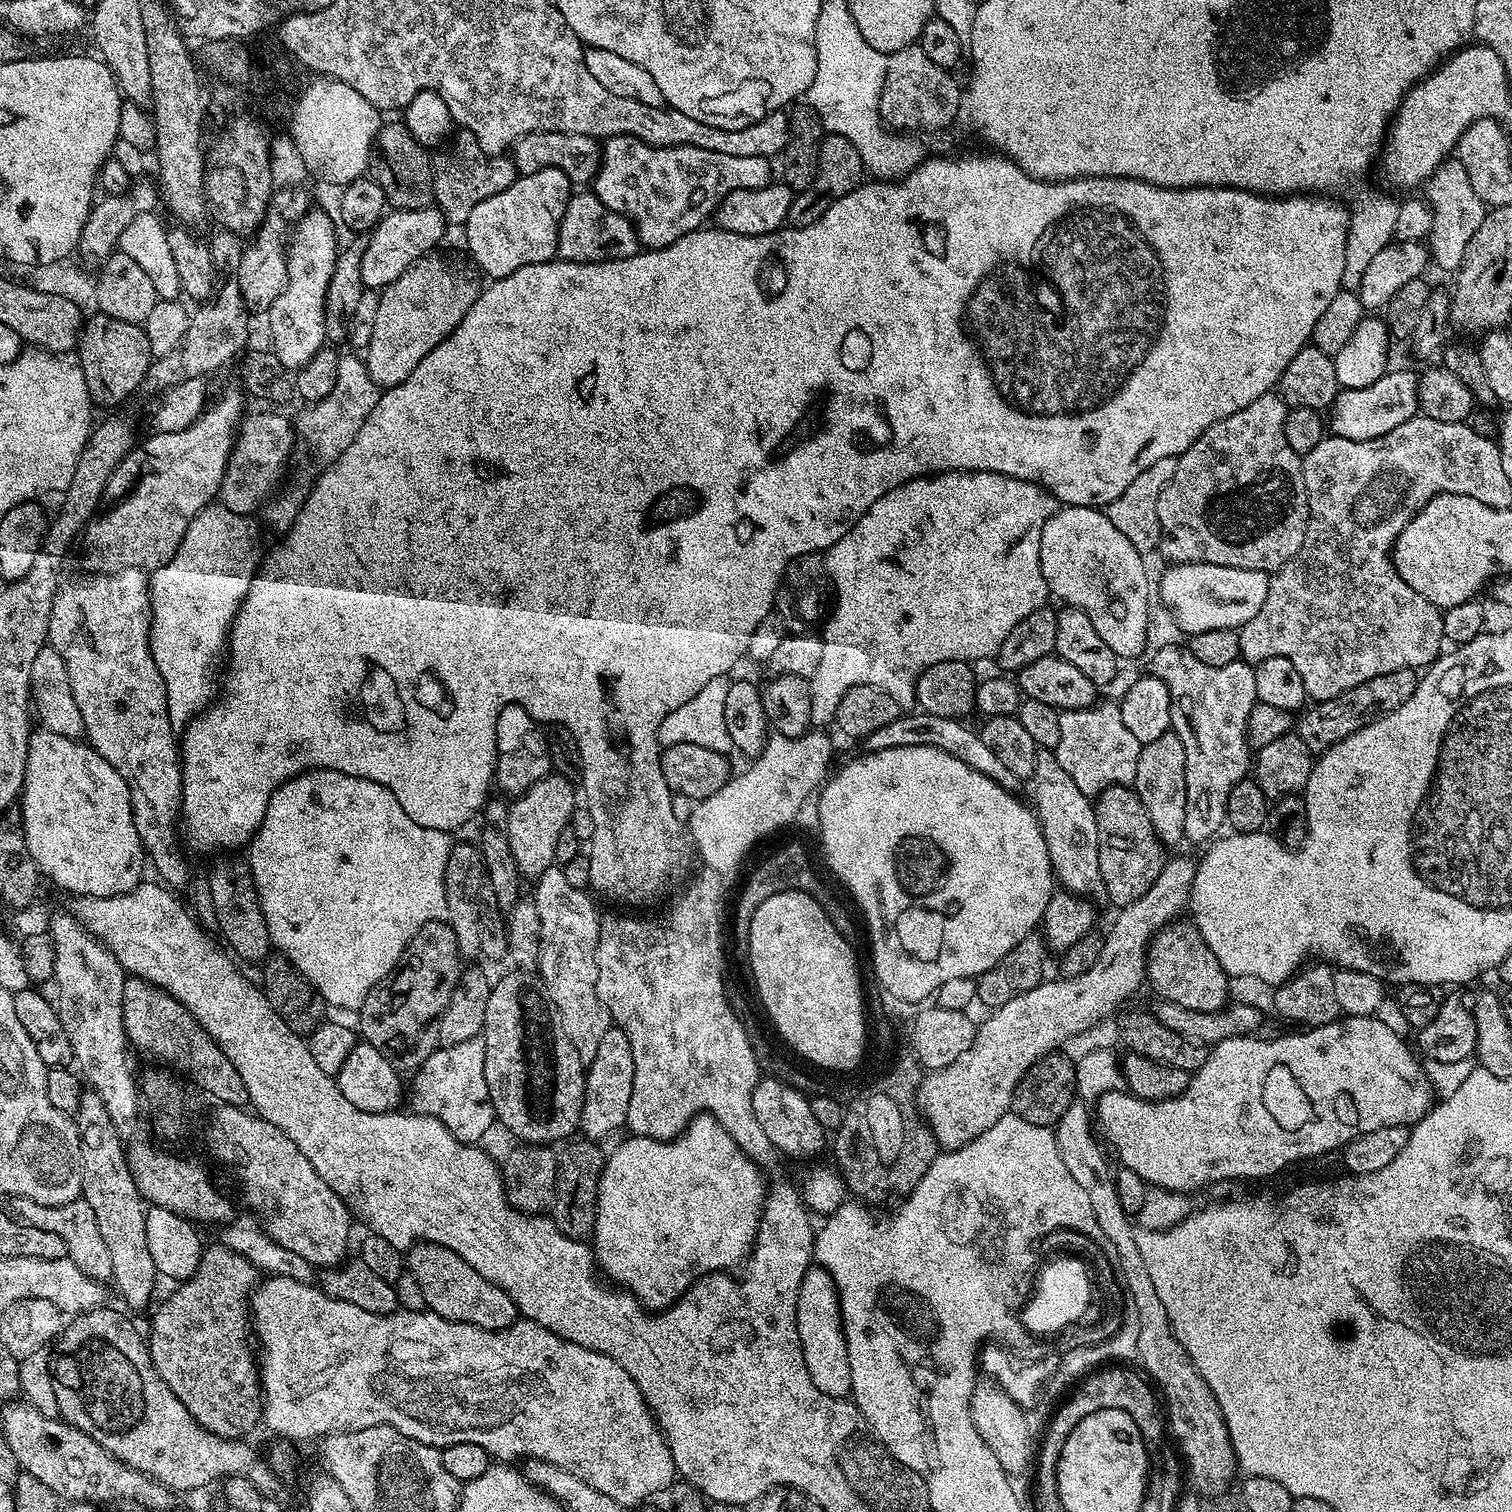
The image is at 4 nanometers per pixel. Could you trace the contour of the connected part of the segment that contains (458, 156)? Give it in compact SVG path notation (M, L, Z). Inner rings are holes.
M457 131L444 150L444 157L434 164L432 191L435 207L443 213L449 225L463 226L470 218L470 210L474 210L478 202L506 190L516 181L515 163L507 155L487 156L482 146L478 146L478 138L473 132Z

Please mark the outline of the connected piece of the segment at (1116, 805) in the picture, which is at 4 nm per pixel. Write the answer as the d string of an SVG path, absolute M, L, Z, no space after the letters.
M1115 784L1095 797L1094 807L1098 822L1098 870L1104 883L1103 895L1119 910L1130 906L1130 902L1138 902L1150 886L1162 874L1166 863L1165 845L1161 844L1154 830L1154 822L1150 822L1150 814L1146 814L1146 806L1142 806L1142 798L1135 787L1127 784Z

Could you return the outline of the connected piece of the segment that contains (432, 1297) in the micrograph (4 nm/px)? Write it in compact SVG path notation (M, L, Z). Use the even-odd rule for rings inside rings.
M427 1242L413 1244L406 1256L406 1268L414 1278L418 1278L418 1286L422 1286L422 1294L426 1294L427 1311L438 1314L443 1320L473 1324L488 1332L501 1332L518 1319L516 1304L506 1290L482 1278L470 1262L446 1246Z

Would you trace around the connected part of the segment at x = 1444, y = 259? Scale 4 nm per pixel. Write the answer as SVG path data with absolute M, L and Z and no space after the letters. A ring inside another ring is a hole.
M1445 158L1437 165L1428 177L1426 187L1428 187L1426 203L1432 213L1432 228L1426 237L1426 247L1430 253L1431 263L1452 274L1464 261L1466 246L1470 246L1474 230L1482 226L1486 205L1478 198L1478 194L1474 194L1474 186L1470 186L1470 177L1466 175L1462 162L1455 158Z

